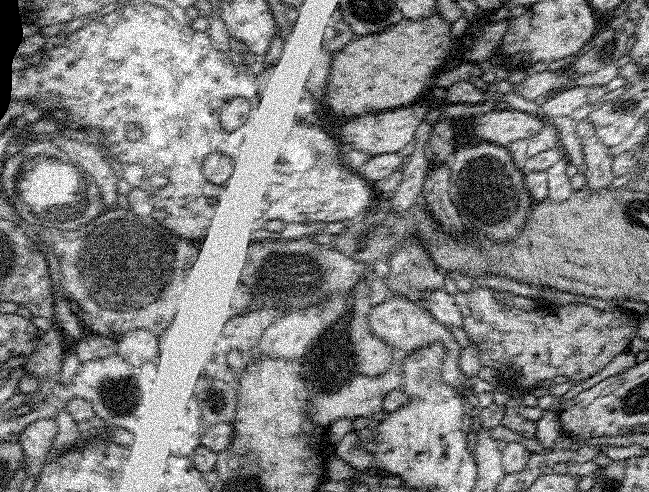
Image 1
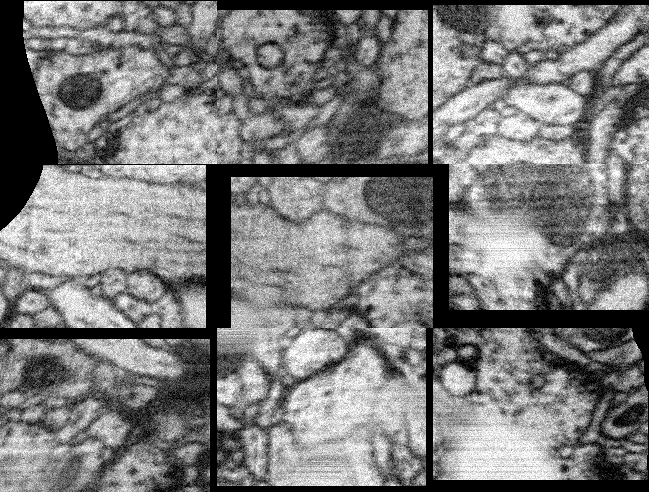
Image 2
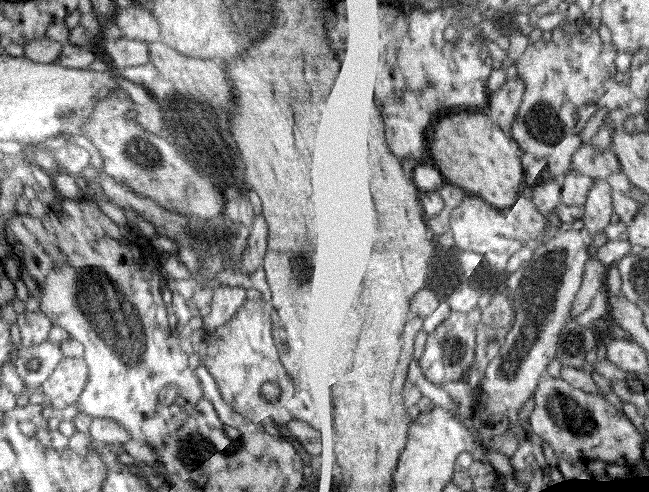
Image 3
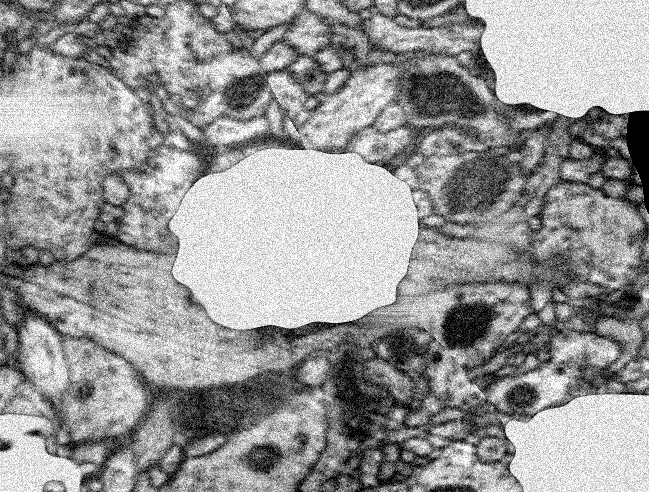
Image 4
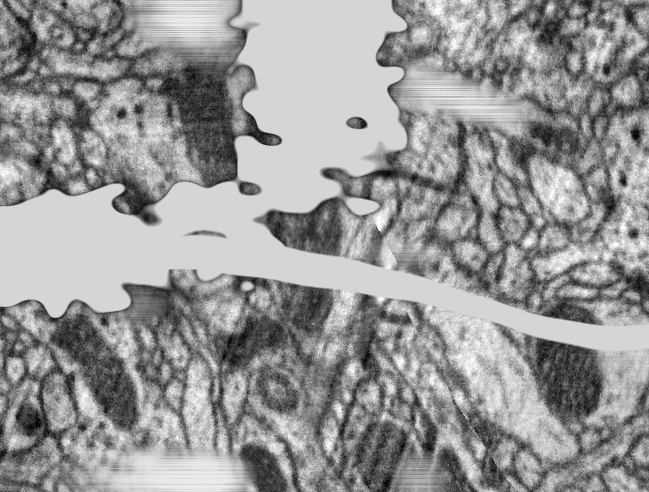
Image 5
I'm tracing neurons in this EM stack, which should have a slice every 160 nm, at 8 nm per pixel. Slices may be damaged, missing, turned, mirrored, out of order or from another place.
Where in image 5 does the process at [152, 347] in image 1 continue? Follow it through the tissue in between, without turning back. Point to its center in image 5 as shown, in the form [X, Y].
[143, 39]

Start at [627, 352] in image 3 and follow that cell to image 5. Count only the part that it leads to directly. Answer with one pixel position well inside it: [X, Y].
[528, 470]

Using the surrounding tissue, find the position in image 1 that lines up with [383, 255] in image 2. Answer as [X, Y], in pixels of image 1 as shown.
[324, 236]

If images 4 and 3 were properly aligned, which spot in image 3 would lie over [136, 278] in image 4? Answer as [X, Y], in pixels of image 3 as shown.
[310, 38]

